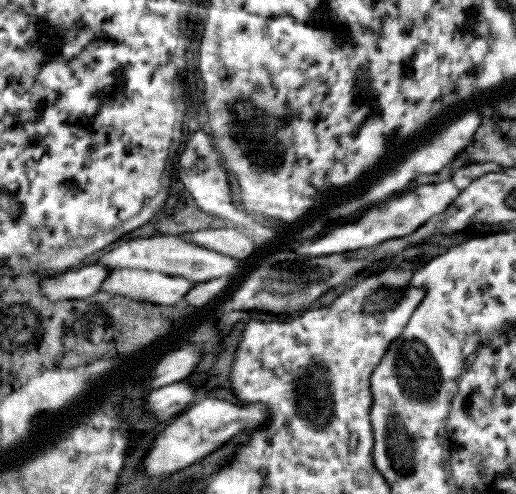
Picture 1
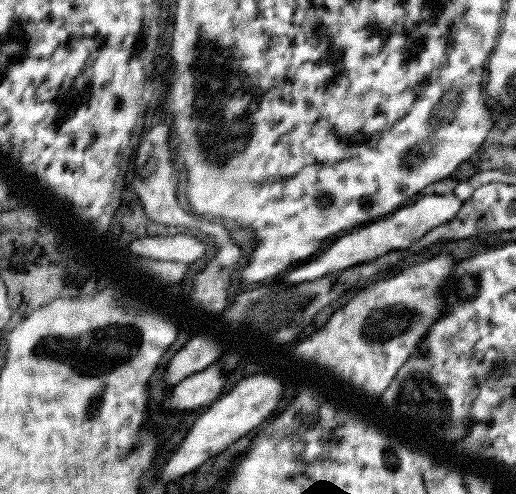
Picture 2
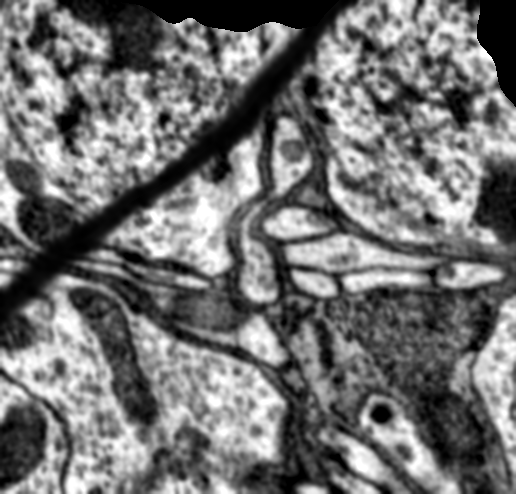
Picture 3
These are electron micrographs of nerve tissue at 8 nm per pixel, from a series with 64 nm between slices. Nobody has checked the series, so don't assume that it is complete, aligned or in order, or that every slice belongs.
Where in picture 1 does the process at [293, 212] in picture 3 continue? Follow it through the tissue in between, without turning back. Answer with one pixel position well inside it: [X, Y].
[232, 243]

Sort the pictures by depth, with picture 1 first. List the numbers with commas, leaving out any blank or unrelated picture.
1, 2, 3

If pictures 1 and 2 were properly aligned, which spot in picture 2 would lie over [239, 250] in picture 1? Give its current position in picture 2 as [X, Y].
[202, 252]

